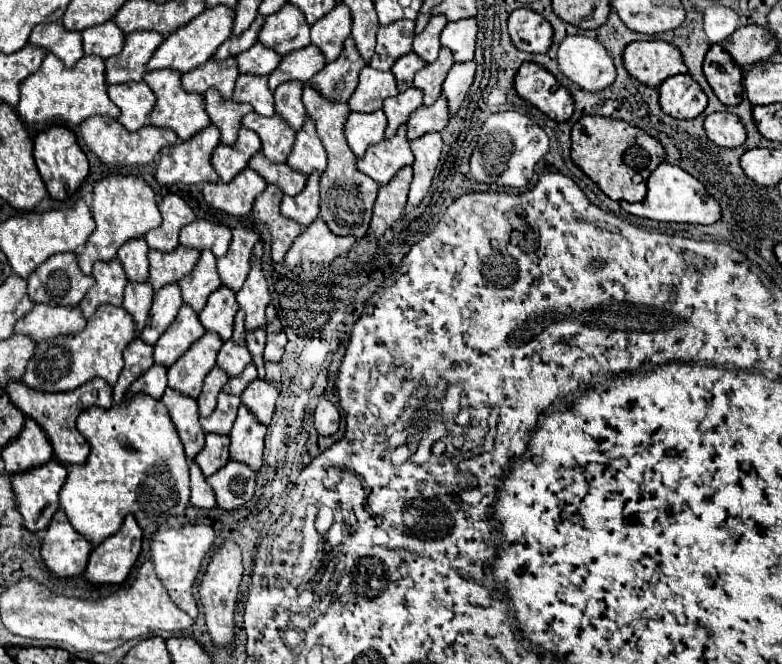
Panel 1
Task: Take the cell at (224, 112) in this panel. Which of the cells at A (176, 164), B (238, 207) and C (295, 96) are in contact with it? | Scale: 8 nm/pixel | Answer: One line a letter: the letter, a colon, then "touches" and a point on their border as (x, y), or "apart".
A: touches (218, 130)
B: apart
C: apart

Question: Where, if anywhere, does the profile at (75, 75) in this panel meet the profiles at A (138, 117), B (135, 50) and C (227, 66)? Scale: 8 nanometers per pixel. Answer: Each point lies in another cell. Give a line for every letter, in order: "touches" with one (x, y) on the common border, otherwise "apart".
A: touches (113, 102)
B: touches (105, 72)
C: apart

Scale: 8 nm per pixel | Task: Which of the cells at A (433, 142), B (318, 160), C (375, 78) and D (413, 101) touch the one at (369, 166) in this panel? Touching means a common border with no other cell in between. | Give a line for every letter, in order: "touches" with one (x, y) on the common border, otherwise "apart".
A: touches (412, 152)
B: apart
C: apart
D: touches (397, 131)

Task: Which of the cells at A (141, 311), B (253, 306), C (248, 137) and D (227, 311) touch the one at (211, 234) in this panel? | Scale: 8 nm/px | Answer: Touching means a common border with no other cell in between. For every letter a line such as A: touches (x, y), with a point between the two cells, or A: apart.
A: apart
B: apart
C: apart
D: apart

